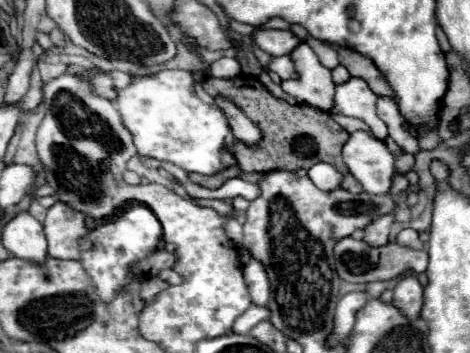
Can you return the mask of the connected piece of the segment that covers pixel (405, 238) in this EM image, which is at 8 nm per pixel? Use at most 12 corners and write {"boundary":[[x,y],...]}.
{"boundary":[[402,230],[396,242],[416,250],[426,248],[416,230]]}

